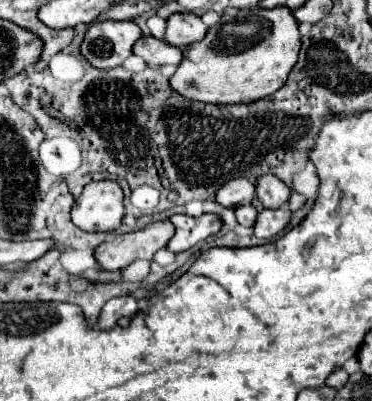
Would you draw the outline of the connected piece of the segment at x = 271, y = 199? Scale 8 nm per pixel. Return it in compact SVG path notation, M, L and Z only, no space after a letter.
M261 176L257 180L257 198L265 208L281 208L289 202L291 190L287 184L283 184L277 176Z

